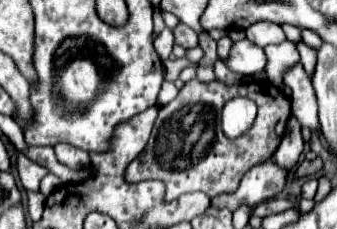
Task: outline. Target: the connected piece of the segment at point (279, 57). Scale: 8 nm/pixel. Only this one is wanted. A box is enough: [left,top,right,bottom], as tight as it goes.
[265,42,299,86]

